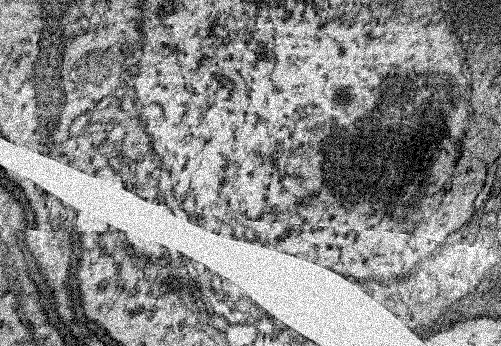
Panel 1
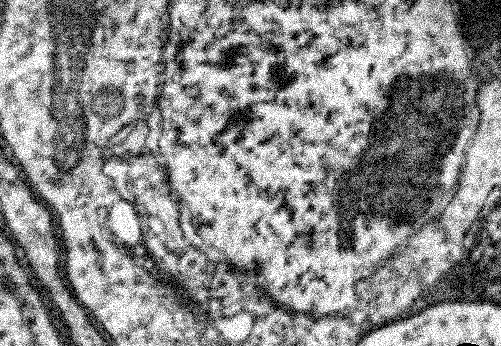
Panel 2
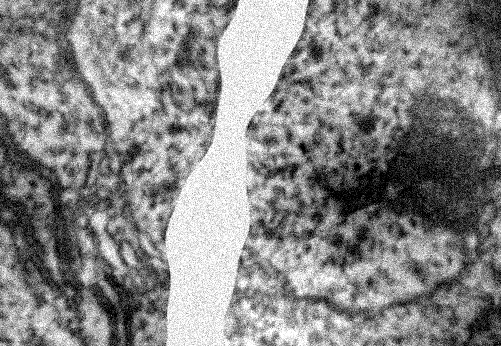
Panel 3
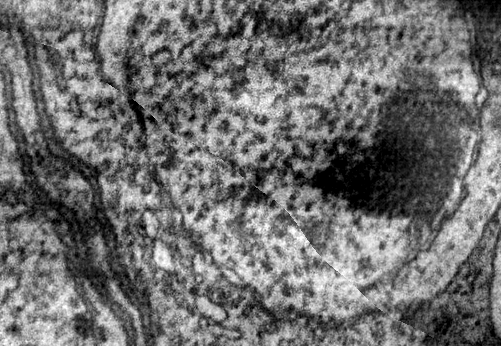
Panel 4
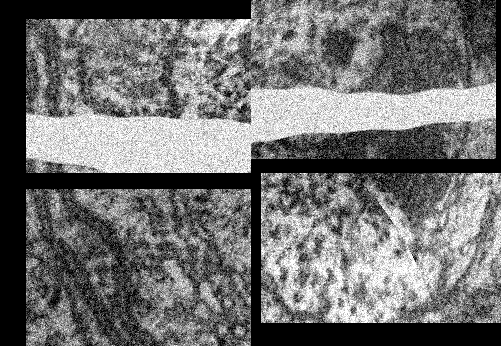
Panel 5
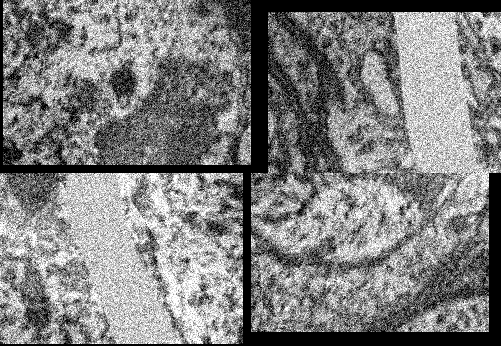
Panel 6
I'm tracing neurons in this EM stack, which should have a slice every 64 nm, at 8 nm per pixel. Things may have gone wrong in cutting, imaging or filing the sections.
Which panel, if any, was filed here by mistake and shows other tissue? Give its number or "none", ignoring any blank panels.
none

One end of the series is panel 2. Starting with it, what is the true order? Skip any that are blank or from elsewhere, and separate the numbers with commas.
2, 1, 6, 5, 3, 4

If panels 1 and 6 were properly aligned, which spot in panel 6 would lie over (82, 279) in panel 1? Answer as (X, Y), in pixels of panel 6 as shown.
(323, 108)

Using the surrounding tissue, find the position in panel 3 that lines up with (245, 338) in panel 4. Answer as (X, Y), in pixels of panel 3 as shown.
(268, 327)

